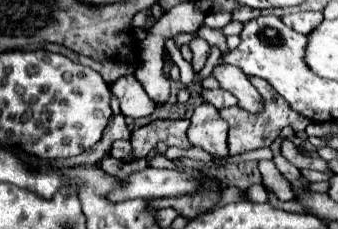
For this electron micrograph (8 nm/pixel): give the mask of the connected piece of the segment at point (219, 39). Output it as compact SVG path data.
M201 26L201 28L197 30L197 36L203 38L209 46L219 48L221 54L227 54L227 52L229 52L227 42L225 42L225 34L223 34L221 30L213 30L213 28L209 28L209 26Z

